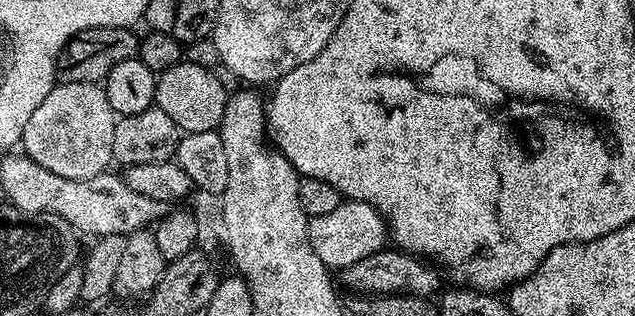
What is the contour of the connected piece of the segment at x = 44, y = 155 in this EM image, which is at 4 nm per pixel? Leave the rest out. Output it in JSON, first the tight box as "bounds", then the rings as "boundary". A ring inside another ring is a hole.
{"bounds":[21,81,116,181],"boundary":[[[92,81],[60,82],[25,123],[21,147],[39,166],[62,178],[74,181],[95,178],[112,166],[116,120],[104,86]]]}

